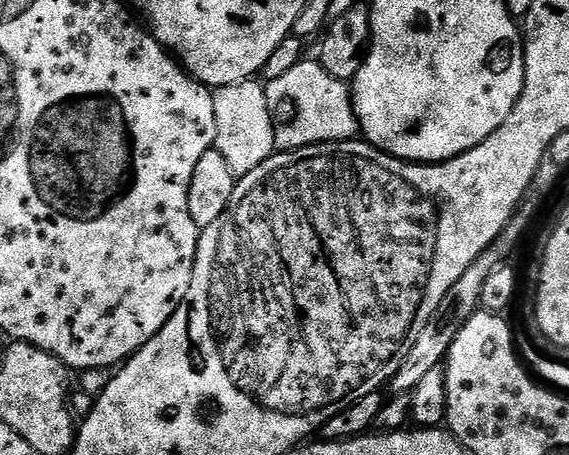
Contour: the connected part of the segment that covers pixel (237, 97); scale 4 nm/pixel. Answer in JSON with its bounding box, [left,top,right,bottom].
[212,79,277,177]

